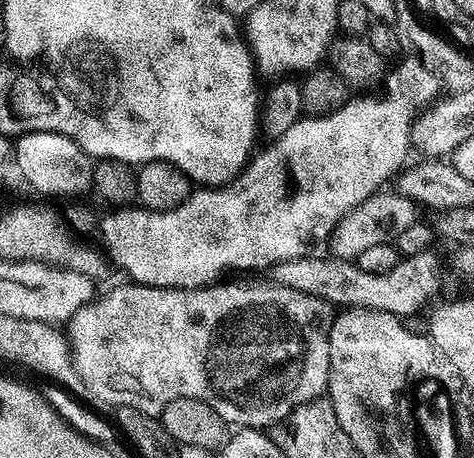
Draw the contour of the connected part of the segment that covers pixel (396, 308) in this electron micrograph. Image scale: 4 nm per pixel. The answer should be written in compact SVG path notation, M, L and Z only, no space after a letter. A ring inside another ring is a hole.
M432 250L407 255L398 265L390 268L390 272L381 274L362 272L359 264L347 258L305 256L286 260L272 267L270 277L277 286L294 288L294 292L306 292L310 296L318 296L336 308L361 306L405 316L404 314L418 313L435 296L436 289L440 286L440 262L434 255ZM392 285L396 285L397 290Z

